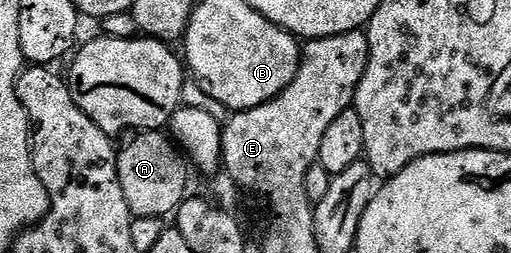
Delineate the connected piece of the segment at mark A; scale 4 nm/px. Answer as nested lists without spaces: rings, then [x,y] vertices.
[[[140,132],[117,153],[118,180],[133,218],[163,218],[175,215],[186,199],[189,163],[176,142],[164,132]]]

